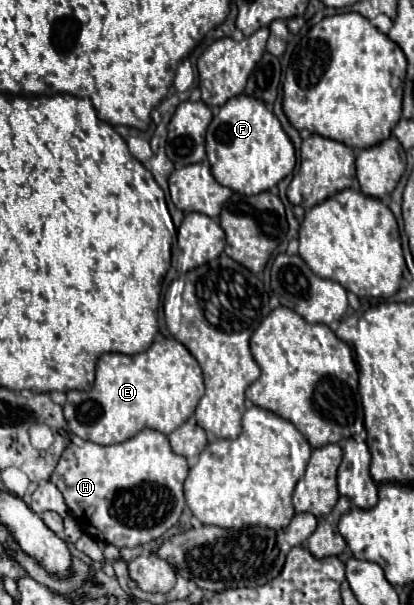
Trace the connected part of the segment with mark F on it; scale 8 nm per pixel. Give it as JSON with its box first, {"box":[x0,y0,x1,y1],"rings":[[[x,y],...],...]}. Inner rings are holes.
{"box":[206,94,296,194],"rings":[[[240,94],[220,106],[206,132],[206,156],[210,170],[222,186],[240,194],[260,194],[276,186],[294,170],[296,154],[290,138],[280,126],[280,120],[262,100]]]}

